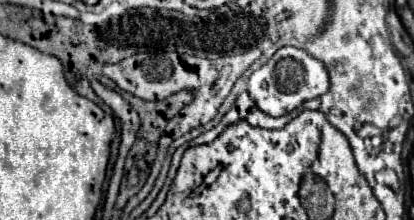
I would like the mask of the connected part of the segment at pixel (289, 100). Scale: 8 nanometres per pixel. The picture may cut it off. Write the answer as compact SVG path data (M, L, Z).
M295 46L279 48L267 64L263 64L259 70L255 70L249 76L251 98L263 112L267 112L271 116L283 116L287 112L293 112L305 100L319 98L327 90L329 90L329 72L327 72L325 64Z

